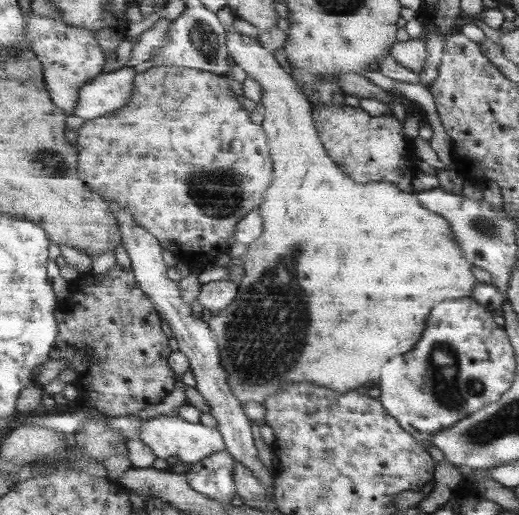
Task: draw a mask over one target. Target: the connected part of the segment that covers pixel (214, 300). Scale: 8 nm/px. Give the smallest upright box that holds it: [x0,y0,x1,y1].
[198,279,241,312]

